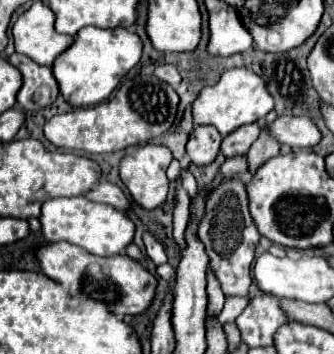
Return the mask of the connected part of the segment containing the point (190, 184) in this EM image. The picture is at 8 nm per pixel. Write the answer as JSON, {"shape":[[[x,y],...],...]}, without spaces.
{"shape":[[[185,169],[185,173],[183,173],[183,181],[181,181],[181,185],[183,185],[183,189],[189,193],[189,205],[193,203],[193,199],[195,199],[195,195],[197,195],[197,191],[199,191],[199,187],[197,187],[197,181],[195,181],[195,177]]]}

